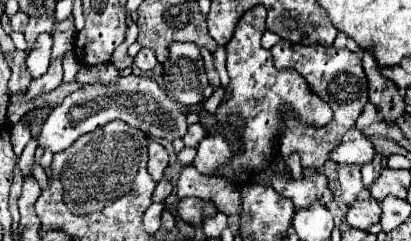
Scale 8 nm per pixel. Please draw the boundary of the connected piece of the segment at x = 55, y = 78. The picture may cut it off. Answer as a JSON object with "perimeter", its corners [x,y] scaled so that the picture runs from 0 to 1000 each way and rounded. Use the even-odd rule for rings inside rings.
{"perimeter":[[[153,232],[129,249],[119,290],[100,315],[100,324],[80,324],[75,357],[66,373],[66,407],[80,415],[85,398],[95,398],[100,382],[124,382],[134,373],[144,349],[153,340]]]}

